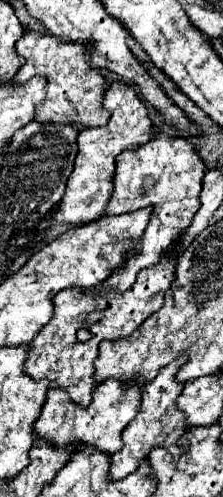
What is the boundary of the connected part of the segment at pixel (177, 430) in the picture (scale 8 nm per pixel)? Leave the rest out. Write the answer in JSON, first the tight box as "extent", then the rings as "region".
{"extent":[107,361,187,481],"region":[[[181,361],[169,363],[159,371],[159,375],[149,385],[145,385],[145,389],[141,389],[141,405],[139,405],[137,417],[123,429],[123,435],[121,435],[123,449],[111,457],[111,467],[107,475],[109,481],[125,479],[129,473],[133,473],[139,467],[143,459],[147,459],[147,455],[155,447],[167,449],[173,457],[181,455],[179,438],[184,434],[187,425],[185,425],[185,414],[179,409],[173,409],[173,401],[181,395],[181,389],[183,389],[183,385],[177,385],[173,381],[179,367],[181,367]]]}

